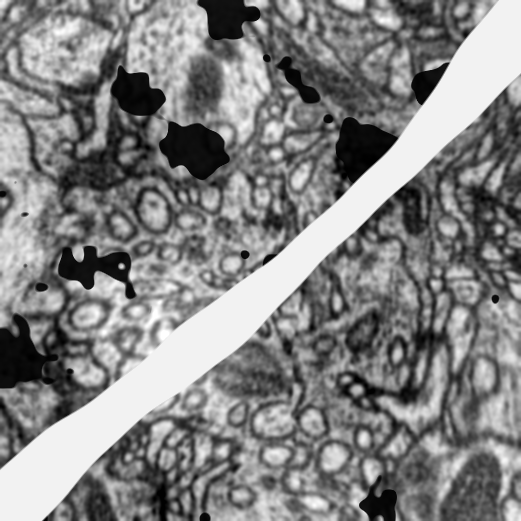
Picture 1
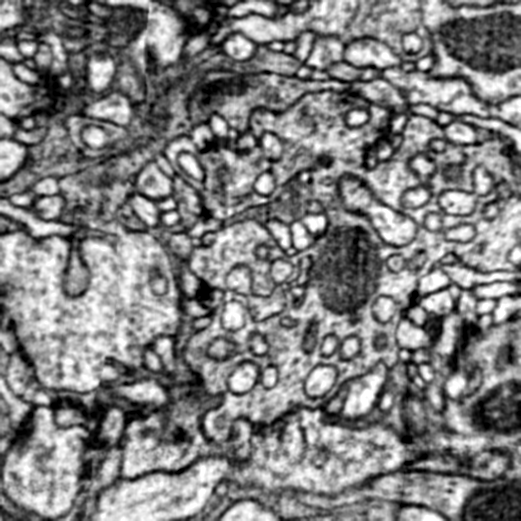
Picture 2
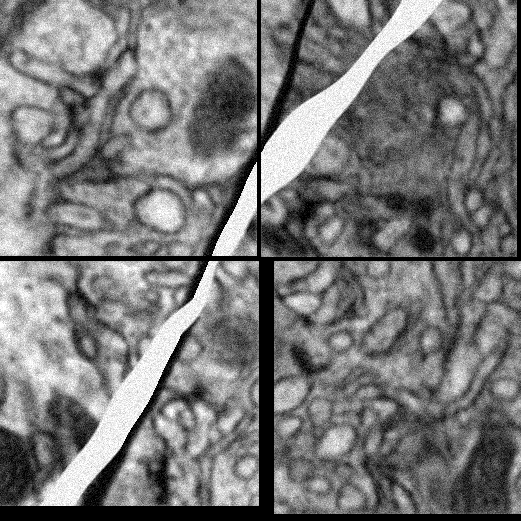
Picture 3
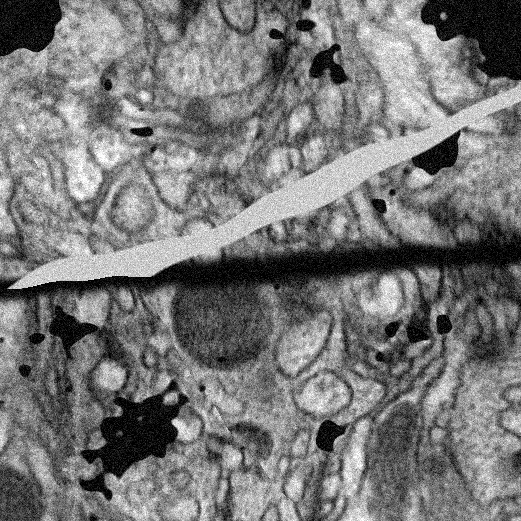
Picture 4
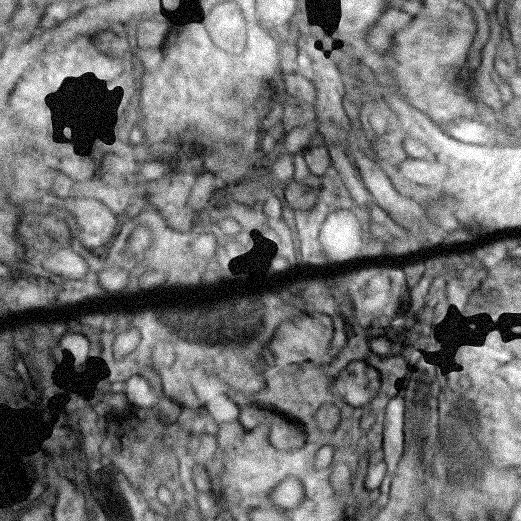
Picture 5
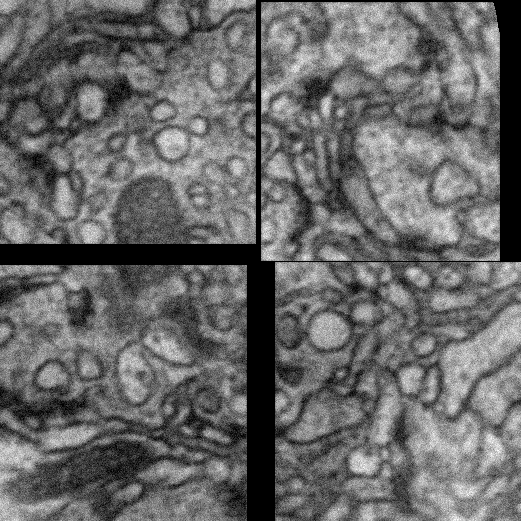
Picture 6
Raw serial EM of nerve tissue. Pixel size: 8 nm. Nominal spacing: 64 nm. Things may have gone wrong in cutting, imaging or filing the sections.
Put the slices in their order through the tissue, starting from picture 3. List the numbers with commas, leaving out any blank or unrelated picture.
3, 1, 2, 5, 4, 6

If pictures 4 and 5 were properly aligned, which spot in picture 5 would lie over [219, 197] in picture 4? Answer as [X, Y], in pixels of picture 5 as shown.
[221, 209]

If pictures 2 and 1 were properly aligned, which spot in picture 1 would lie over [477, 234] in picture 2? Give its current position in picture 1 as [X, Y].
[253, 492]

